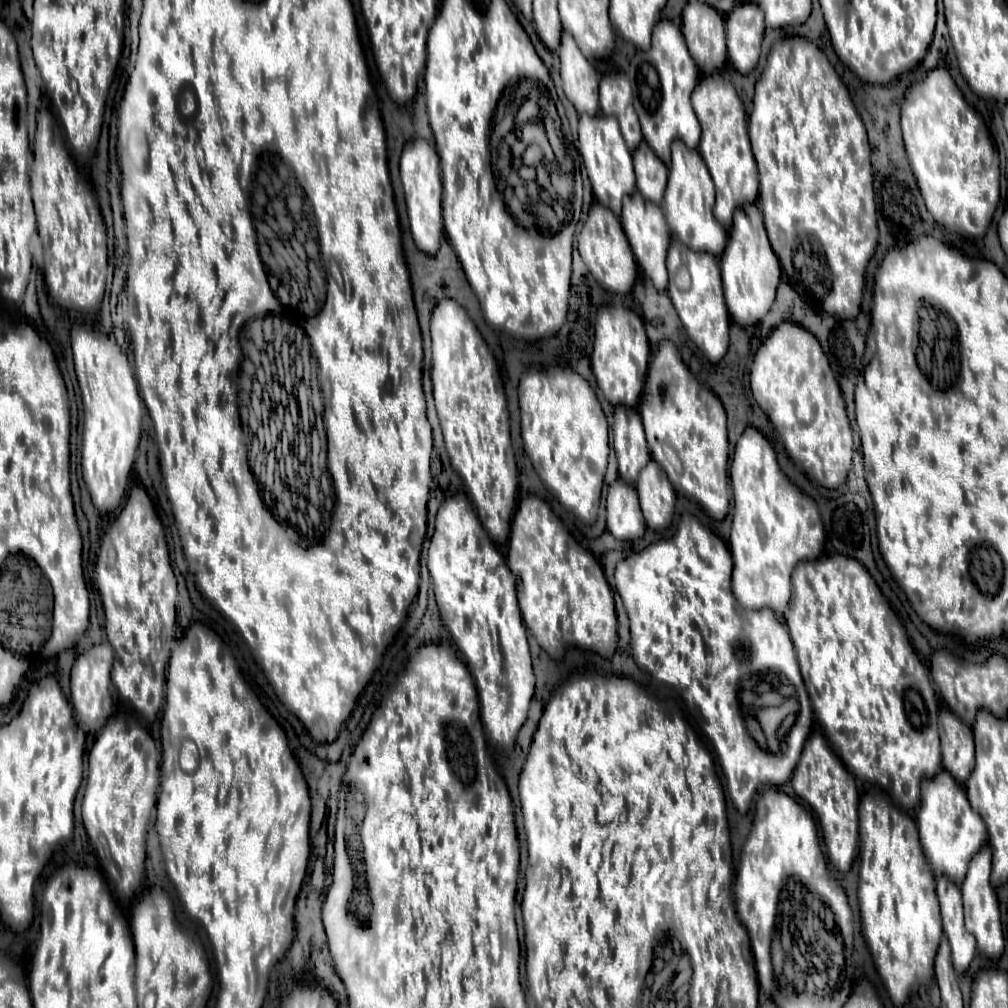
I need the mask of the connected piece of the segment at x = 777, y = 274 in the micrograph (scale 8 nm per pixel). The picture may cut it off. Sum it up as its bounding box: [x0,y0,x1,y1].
[721,205,781,327]

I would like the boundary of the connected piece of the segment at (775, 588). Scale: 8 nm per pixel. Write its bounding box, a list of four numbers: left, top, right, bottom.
[729,427,825,615]

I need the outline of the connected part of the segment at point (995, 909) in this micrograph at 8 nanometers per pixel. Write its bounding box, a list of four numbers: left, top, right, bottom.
[961,845,1005,959]

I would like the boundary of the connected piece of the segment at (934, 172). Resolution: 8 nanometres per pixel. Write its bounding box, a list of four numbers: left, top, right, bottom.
[901,69,999,237]

